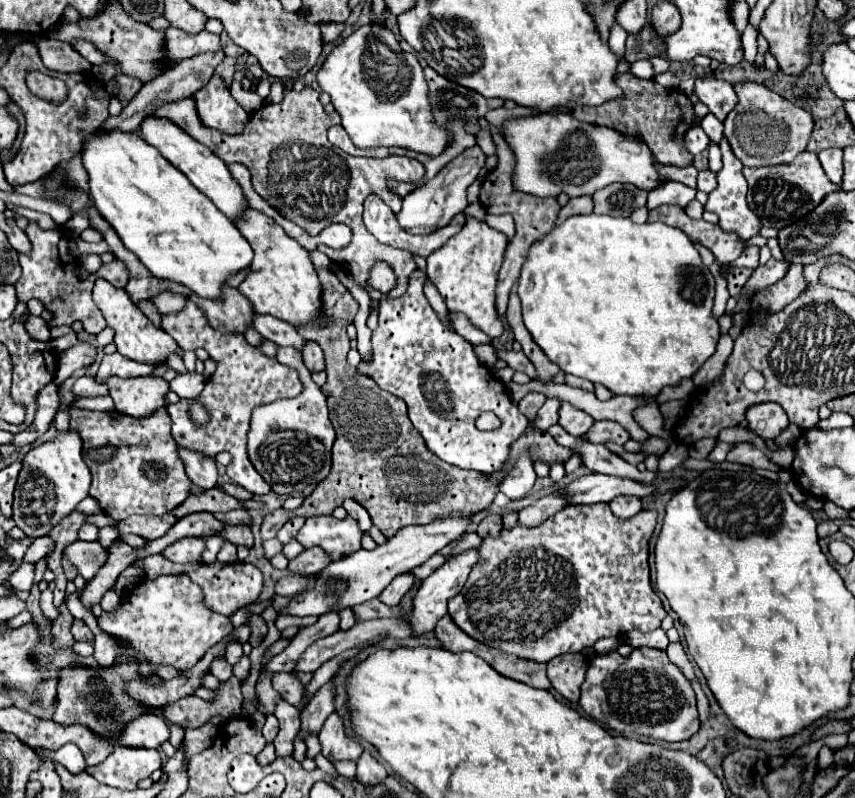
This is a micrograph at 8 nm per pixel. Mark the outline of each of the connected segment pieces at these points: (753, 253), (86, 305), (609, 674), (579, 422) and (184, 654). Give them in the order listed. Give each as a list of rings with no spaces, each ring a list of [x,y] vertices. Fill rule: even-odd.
[[[749,246],[745,252],[743,252],[743,256],[739,256],[737,260],[733,260],[731,264],[727,264],[725,268],[723,268],[723,276],[725,276],[725,272],[729,270],[729,268],[735,268],[735,266],[747,266],[747,268],[757,268],[759,266],[759,248],[757,246]]]
[[[29,222],[29,226],[25,228],[25,234],[31,240],[31,252],[19,254],[19,264],[23,268],[23,274],[21,274],[19,282],[15,284],[19,300],[29,302],[31,298],[37,298],[43,304],[43,308],[51,312],[51,320],[47,320],[49,328],[63,326],[63,324],[71,326],[75,320],[79,320],[79,322],[83,322],[85,332],[89,332],[93,336],[97,332],[101,332],[105,328],[105,320],[103,320],[103,314],[99,314],[99,310],[95,310],[95,302],[91,300],[93,284],[97,278],[103,278],[117,288],[125,288],[125,284],[129,280],[127,266],[121,260],[113,260],[83,280],[77,276],[79,260],[69,250],[69,242],[67,242],[67,236],[63,234],[63,228],[55,226],[53,230],[43,230],[37,226],[37,222]]]
[[[635,648],[627,658],[619,652],[595,654],[581,686],[579,704],[593,720],[623,736],[681,742],[699,730],[695,692],[689,680],[657,648]]]
[[[563,402],[563,404],[561,404],[559,424],[561,424],[571,436],[577,436],[577,438],[585,436],[593,422],[595,422],[595,420],[593,420],[587,412],[583,412],[583,410],[571,406],[569,402]]]
[[[187,574],[137,582],[133,590],[125,590],[115,610],[103,612],[97,622],[103,632],[123,642],[119,656],[139,662],[137,672],[141,676],[155,676],[161,664],[177,670],[193,668],[211,646],[233,632],[227,616],[211,612],[203,604],[201,588]]]

